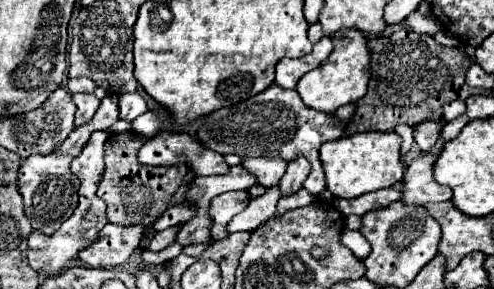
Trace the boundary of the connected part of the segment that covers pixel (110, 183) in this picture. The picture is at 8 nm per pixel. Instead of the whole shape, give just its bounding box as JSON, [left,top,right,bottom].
[97,134,189,226]

